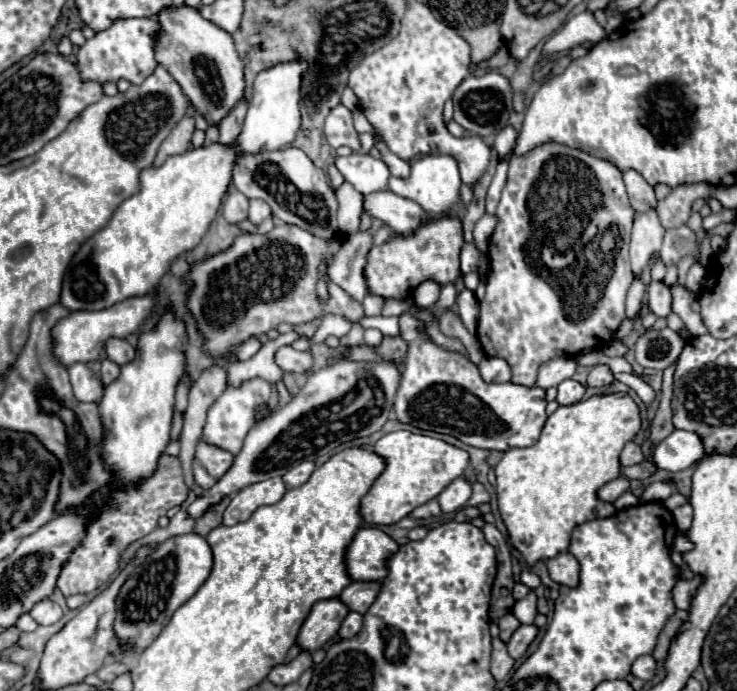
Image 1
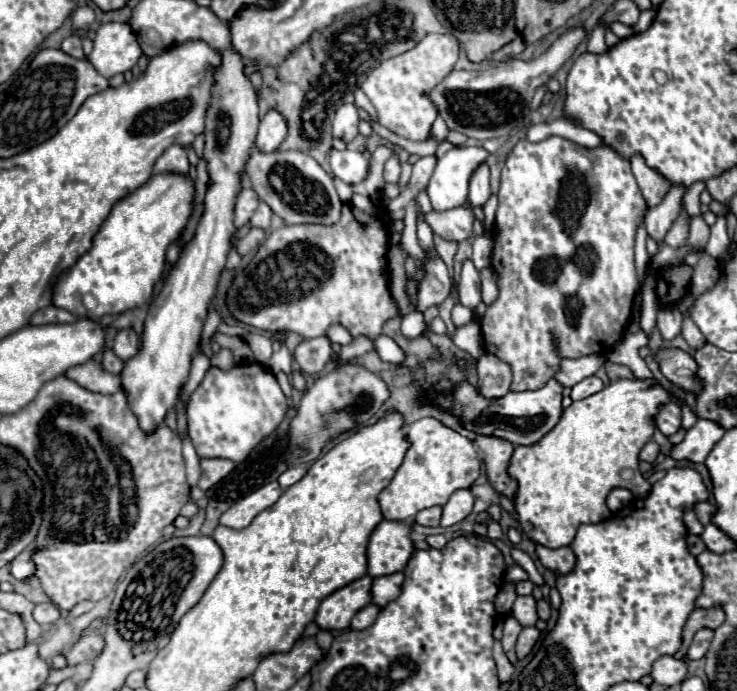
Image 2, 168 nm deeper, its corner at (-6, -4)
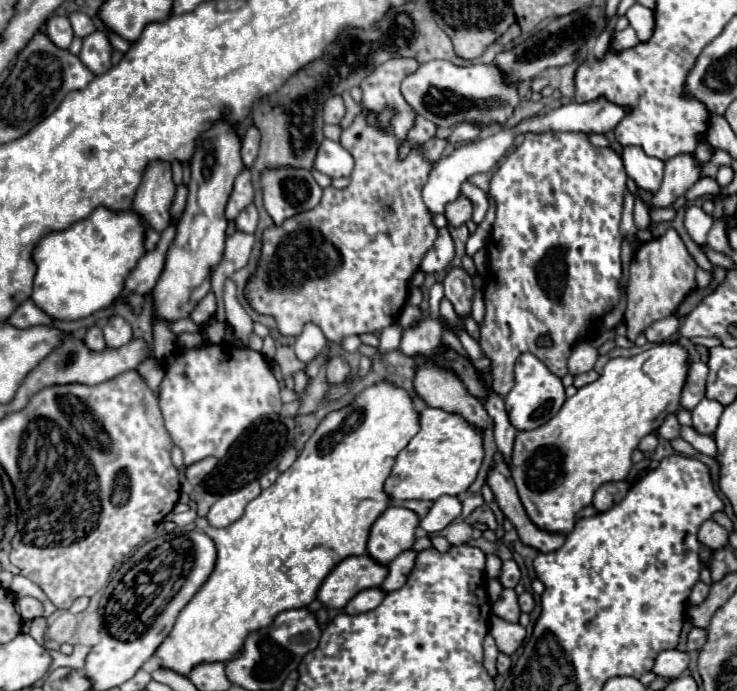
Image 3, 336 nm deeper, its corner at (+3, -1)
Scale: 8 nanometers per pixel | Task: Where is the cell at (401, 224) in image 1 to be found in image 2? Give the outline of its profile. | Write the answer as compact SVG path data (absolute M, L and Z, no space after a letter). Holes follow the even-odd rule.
M460 206L444 212L436 212L436 210L428 212L424 214L424 220L430 224L432 232L438 234L440 238L462 242L472 234L474 214L466 206Z

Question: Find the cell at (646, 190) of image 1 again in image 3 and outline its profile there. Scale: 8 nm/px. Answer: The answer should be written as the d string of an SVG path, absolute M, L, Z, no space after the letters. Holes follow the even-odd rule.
M625 147L623 153L623 163L625 163L625 171L627 175L641 187L647 191L657 191L661 187L663 181L663 161L649 157L641 147Z

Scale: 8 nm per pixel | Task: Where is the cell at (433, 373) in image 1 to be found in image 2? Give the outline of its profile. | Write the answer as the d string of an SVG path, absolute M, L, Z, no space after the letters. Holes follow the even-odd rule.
M552 378L544 388L532 392L508 392L502 398L484 398L478 388L468 380L458 382L452 390L428 388L418 398L420 404L430 404L438 410L456 416L462 426L478 436L496 436L512 442L514 446L532 446L548 434L562 416L562 386Z

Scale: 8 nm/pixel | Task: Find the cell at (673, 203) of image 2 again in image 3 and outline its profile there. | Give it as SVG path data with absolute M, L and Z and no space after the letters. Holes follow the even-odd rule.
M675 155L665 161L665 177L661 189L653 197L655 207L671 205L679 195L695 185L701 177L701 163L695 155Z

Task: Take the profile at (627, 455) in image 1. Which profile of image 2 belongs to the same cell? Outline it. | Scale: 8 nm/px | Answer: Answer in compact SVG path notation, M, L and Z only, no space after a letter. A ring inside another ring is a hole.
M654 440L646 442L646 446L640 450L640 460L652 464L656 460L656 456L658 456L658 444Z

